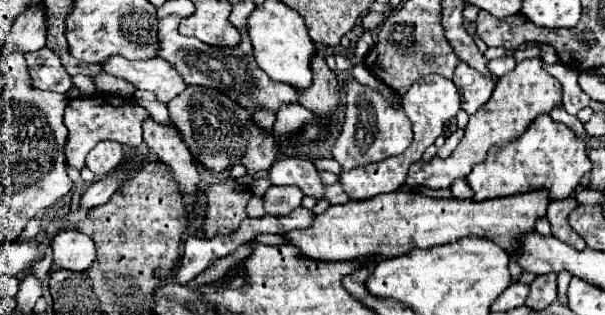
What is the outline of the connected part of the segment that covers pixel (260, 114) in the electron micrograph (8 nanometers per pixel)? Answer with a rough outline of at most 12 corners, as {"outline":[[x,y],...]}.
{"outline":[[256,109],[254,121],[264,129],[272,129],[276,113]]}

